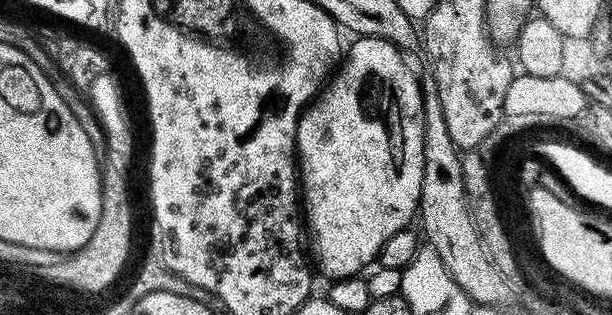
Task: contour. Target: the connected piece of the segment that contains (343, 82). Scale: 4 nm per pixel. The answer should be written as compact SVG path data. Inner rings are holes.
M357 37L354 42L344 54L343 64L297 119L295 153L299 158L303 217L308 232L313 232L312 256L317 256L329 279L356 277L363 271L360 269L368 270L368 265L380 258L383 243L395 231L406 228L412 217L414 220L421 204L425 119L418 74L413 74L405 62L406 54L392 42L382 37Z

